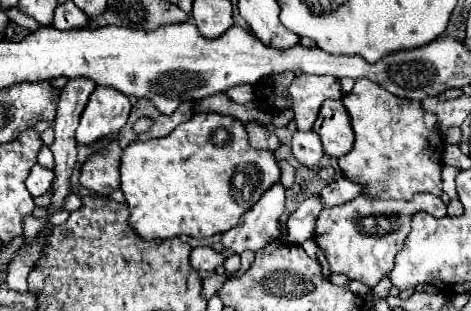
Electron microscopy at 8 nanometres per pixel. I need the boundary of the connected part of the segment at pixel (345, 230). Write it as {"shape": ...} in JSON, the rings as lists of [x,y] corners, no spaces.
{"shape":[[[415,194],[415,198],[409,202],[371,200],[367,196],[359,196],[351,202],[321,210],[317,216],[315,242],[321,246],[333,274],[345,274],[347,278],[359,280],[373,288],[381,278],[391,274],[395,254],[401,250],[411,218],[417,212],[429,212],[435,218],[443,218],[447,214],[447,206],[439,196],[433,194]]]}

